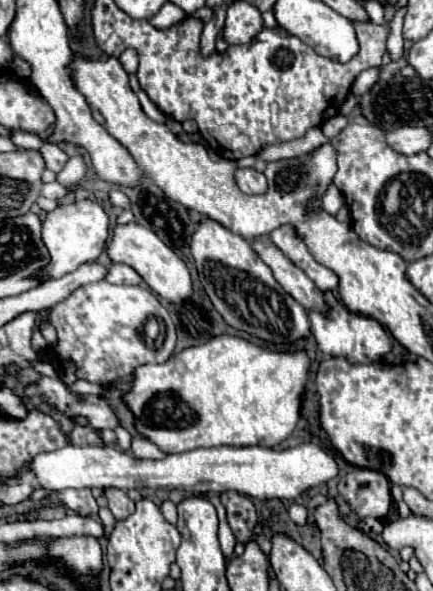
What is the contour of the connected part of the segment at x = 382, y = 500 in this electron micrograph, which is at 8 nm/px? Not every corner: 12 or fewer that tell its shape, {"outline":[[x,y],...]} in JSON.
{"outline":[[355,469],[337,491],[357,517],[383,519],[391,505],[381,471]]}

